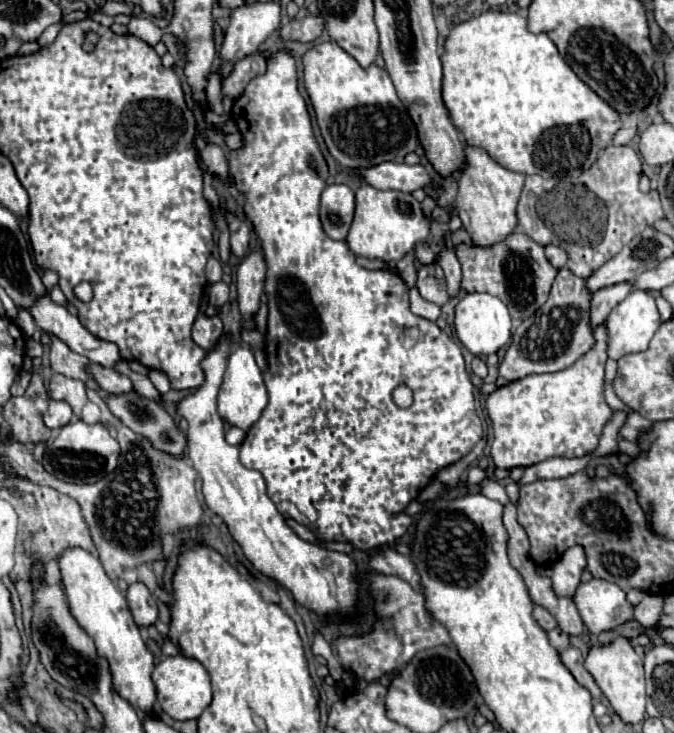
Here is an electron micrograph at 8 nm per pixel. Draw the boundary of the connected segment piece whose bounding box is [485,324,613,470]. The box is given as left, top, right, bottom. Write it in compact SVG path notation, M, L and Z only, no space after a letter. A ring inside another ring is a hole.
M599 324L595 330L595 340L595 348L577 360L577 364L571 368L555 374L525 376L497 388L487 396L485 408L495 432L491 458L497 468L525 468L553 456L581 458L597 448L601 430L613 412L603 396L608 360L605 324Z

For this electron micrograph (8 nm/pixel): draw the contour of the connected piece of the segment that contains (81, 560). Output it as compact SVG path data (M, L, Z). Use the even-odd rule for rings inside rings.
M69 548L59 558L61 578L67 594L67 604L79 626L95 640L99 656L111 664L111 678L115 680L115 692L123 700L131 700L131 706L143 716L155 712L155 684L151 680L153 654L145 646L139 626L133 622L125 596L115 588L111 578L105 574L101 562L81 548Z

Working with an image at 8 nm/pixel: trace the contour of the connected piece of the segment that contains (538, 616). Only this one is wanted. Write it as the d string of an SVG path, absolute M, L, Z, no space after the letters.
M535 606L535 612L533 612L533 614L535 614L535 620L539 622L539 626L541 626L543 630L549 632L549 630L553 630L553 628L557 626L555 618L553 618L553 616L543 608L543 606Z

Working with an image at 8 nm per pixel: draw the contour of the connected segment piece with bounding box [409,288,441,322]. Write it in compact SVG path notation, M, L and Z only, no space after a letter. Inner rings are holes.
M411 288L411 290L409 290L409 300L411 300L411 312L413 312L415 316L427 318L427 320L431 320L431 322L441 316L441 308L435 306L435 304L431 304L431 302L427 302L427 300L423 300L423 298L419 296L419 292L417 292L417 288Z

